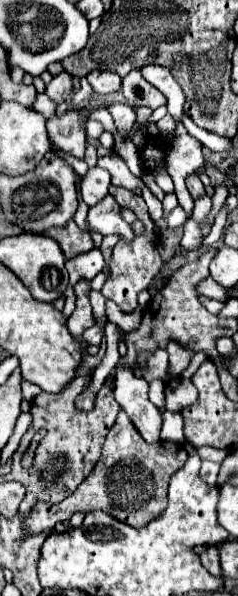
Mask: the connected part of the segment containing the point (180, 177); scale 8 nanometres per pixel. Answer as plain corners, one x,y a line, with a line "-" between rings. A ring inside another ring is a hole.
177,123
175,137
171,139
165,163
167,163
167,173
171,175
171,179
175,183
175,195
179,199
179,205
183,207
183,211
189,217
193,211
193,199
185,187
185,179
187,179
187,175
197,171
205,163
201,149
203,149
203,145
187,133
183,123

